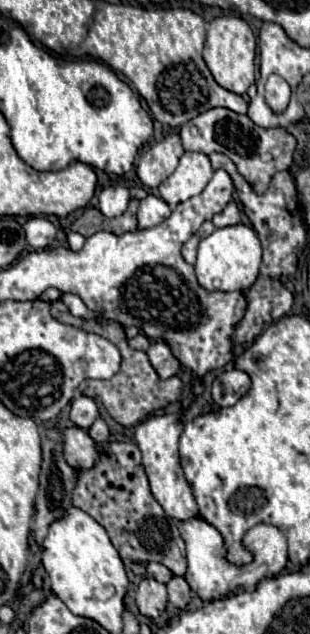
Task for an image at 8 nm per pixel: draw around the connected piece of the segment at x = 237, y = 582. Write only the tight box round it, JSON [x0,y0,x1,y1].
[178,517,288,601]

